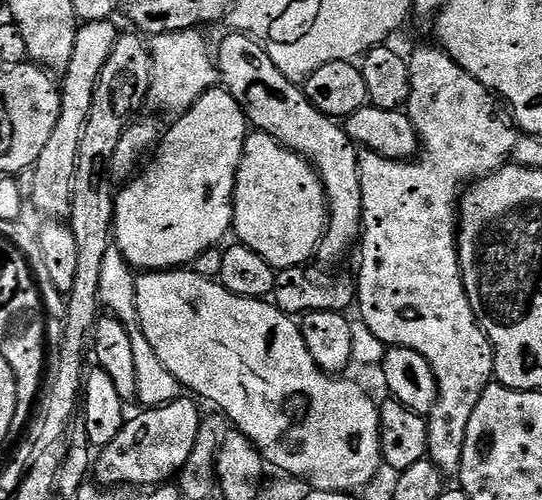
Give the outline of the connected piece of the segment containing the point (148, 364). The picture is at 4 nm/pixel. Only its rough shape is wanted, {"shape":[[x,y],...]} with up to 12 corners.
{"shape":[[106,249],[100,302],[130,333],[141,408],[181,398],[138,321],[134,269]]}

